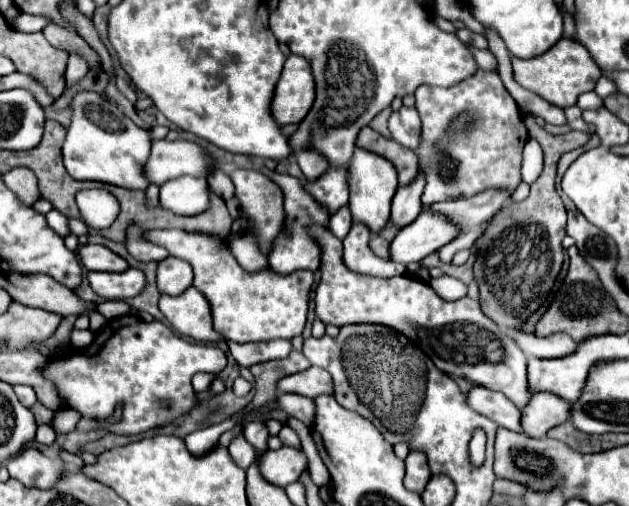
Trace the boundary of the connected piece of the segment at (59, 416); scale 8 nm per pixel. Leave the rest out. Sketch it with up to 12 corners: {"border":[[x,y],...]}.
{"border":[[71,408],[55,413],[51,425],[57,434],[75,429],[79,412]]}

